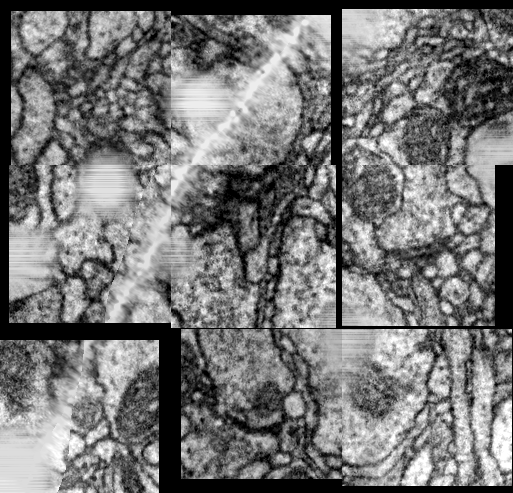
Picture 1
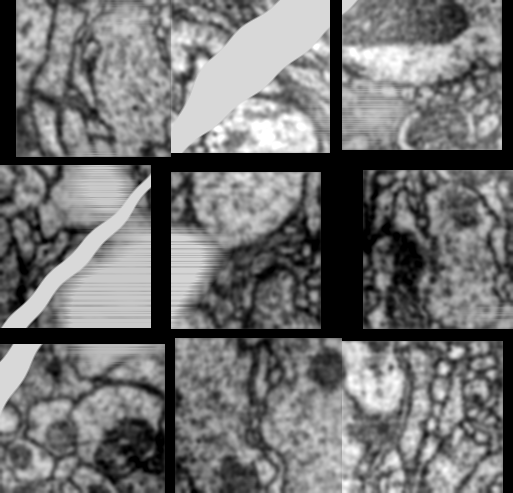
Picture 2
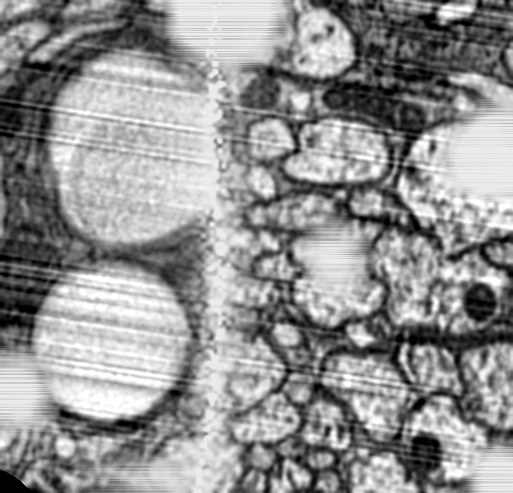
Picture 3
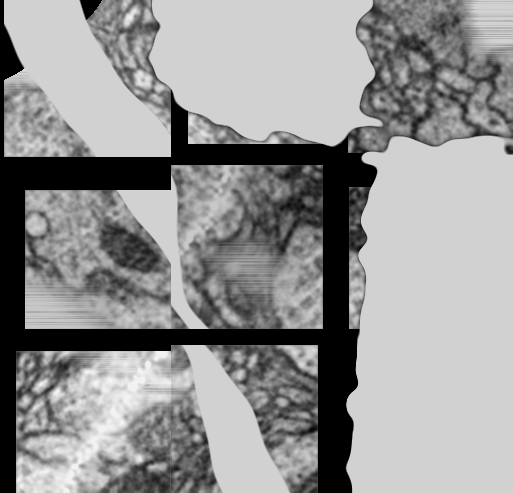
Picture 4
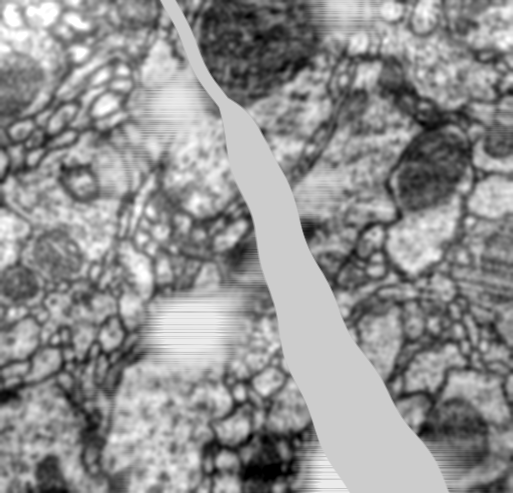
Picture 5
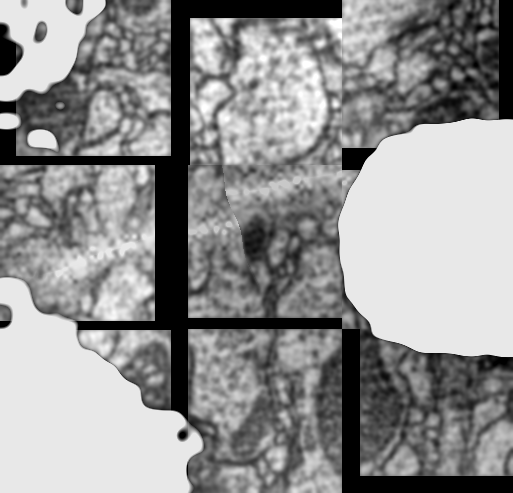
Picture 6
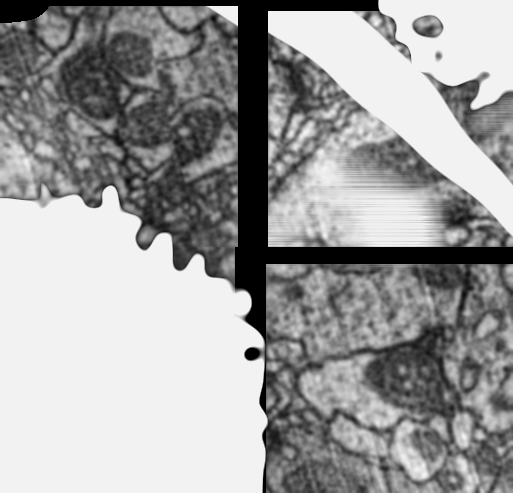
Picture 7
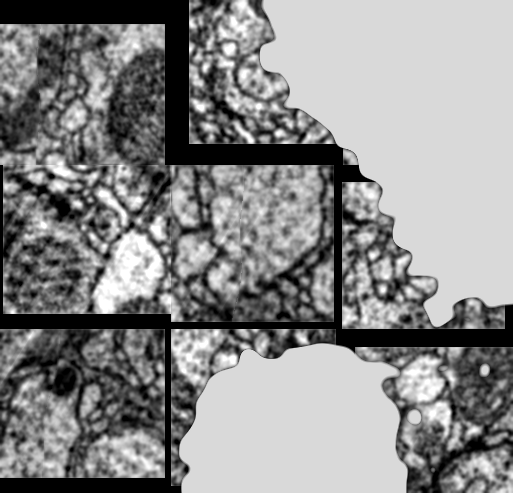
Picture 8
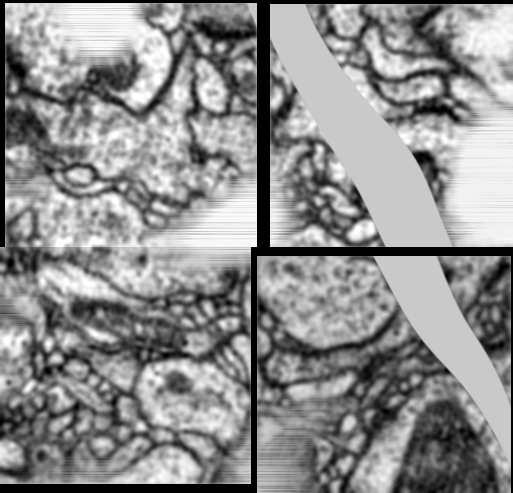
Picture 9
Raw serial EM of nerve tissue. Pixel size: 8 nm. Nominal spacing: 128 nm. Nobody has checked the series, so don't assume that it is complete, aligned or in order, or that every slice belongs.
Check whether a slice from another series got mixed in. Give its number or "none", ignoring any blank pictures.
3

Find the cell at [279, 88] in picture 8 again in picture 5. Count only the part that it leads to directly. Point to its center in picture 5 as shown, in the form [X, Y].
[79, 180]

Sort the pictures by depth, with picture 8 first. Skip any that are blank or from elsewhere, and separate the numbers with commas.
8, 5, 6, 7, 1, 4, 2, 9

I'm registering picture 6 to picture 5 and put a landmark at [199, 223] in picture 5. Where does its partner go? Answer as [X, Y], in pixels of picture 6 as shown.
[315, 249]

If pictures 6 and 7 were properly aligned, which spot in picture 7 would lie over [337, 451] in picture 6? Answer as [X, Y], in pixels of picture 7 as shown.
[490, 128]

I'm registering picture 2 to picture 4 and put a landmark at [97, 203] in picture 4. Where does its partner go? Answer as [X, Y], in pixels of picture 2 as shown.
[311, 437]

